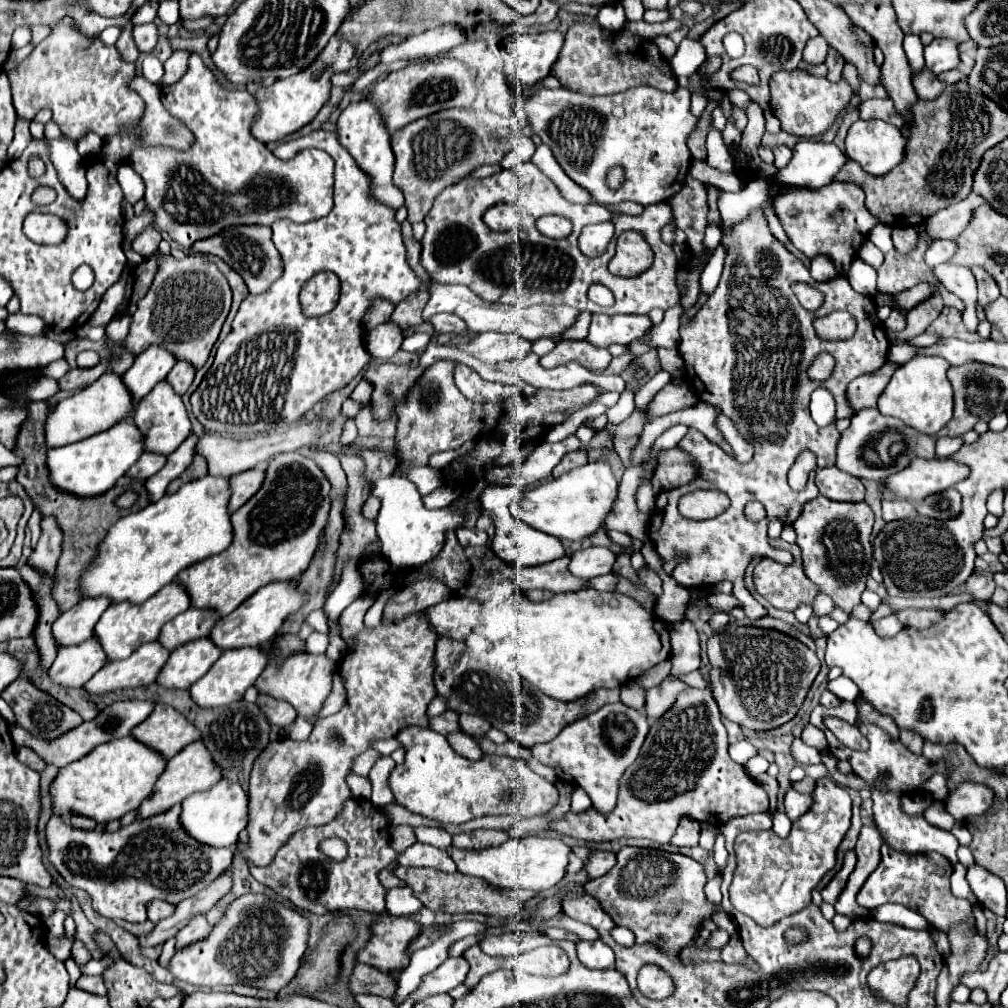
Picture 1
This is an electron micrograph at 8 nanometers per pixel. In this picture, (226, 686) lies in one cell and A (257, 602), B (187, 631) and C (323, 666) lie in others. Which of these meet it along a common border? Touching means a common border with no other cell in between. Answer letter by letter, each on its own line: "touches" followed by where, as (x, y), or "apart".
A: touches (241, 647)
B: apart
C: touches (264, 667)

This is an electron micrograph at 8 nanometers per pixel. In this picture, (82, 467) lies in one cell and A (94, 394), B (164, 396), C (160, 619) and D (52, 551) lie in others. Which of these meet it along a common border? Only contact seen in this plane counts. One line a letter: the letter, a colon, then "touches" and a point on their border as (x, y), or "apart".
A: touches (90, 436)
B: touches (139, 431)
C: apart
D: apart

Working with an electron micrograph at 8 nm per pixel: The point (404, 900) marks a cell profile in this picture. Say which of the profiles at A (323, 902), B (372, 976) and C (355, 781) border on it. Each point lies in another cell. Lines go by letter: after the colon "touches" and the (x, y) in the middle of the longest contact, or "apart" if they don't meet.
A: touches (385, 899)
B: apart
C: apart

